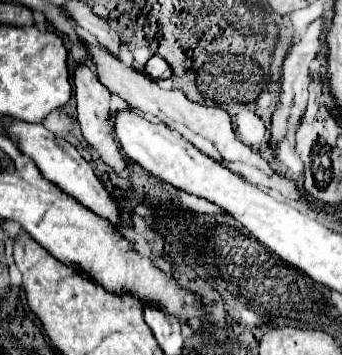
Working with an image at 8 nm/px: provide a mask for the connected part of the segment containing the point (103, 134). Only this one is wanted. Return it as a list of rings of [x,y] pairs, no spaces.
[[[75,64],[73,68],[73,86],[75,86],[75,98],[77,98],[77,114],[79,114],[79,124],[81,124],[81,132],[83,138],[101,154],[101,158],[117,172],[117,174],[125,174],[125,160],[119,156],[119,148],[115,144],[113,138],[113,126],[109,122],[109,90],[99,82],[95,70],[89,64]]]

